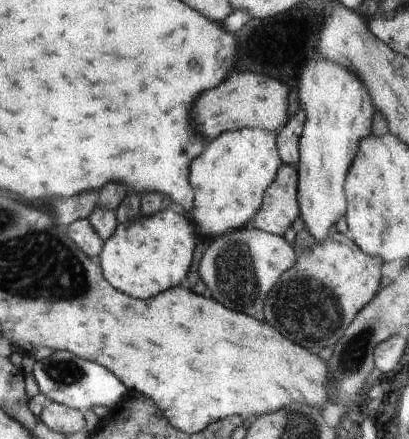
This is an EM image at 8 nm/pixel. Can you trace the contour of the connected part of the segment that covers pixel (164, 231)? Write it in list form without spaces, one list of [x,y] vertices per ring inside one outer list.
[[[167,209],[152,216],[139,216],[132,222],[118,224],[111,238],[103,241],[93,230],[88,219],[67,226],[67,236],[90,259],[97,261],[107,282],[133,298],[151,298],[167,288],[175,288],[189,272],[196,240],[189,215]]]

